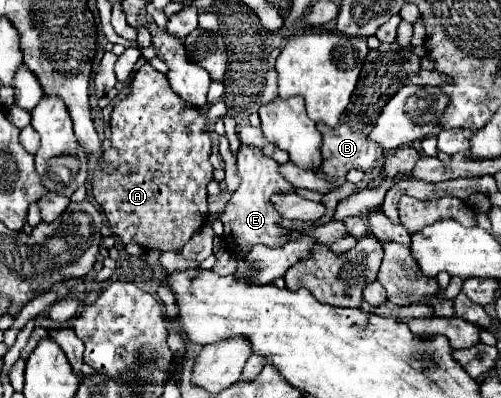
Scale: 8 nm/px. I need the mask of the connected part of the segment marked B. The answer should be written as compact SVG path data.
M382 43L378 51L370 51L356 91L352 93L352 103L348 105L348 111L344 111L344 115L340 117L340 127L332 129L332 127L324 127L324 123L320 125L320 133L322 133L322 167L318 167L320 173L324 173L328 179L342 179L350 169L358 169L364 173L372 173L380 159L384 157L384 149L368 139L368 133L372 131L376 117L380 115L380 111L384 109L384 103L388 103L388 97L392 97L408 79L408 75L414 75L420 71L420 57L414 57L412 47L402 49L398 47L398 43Z

